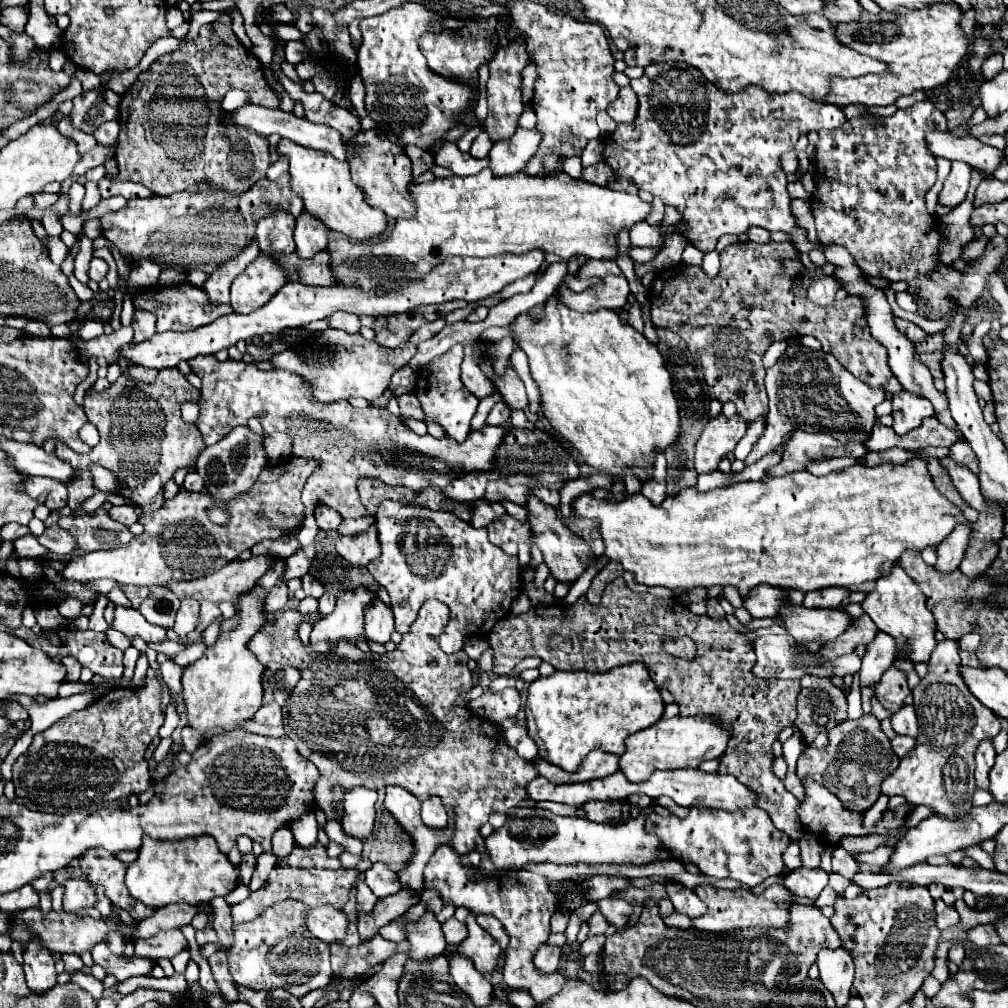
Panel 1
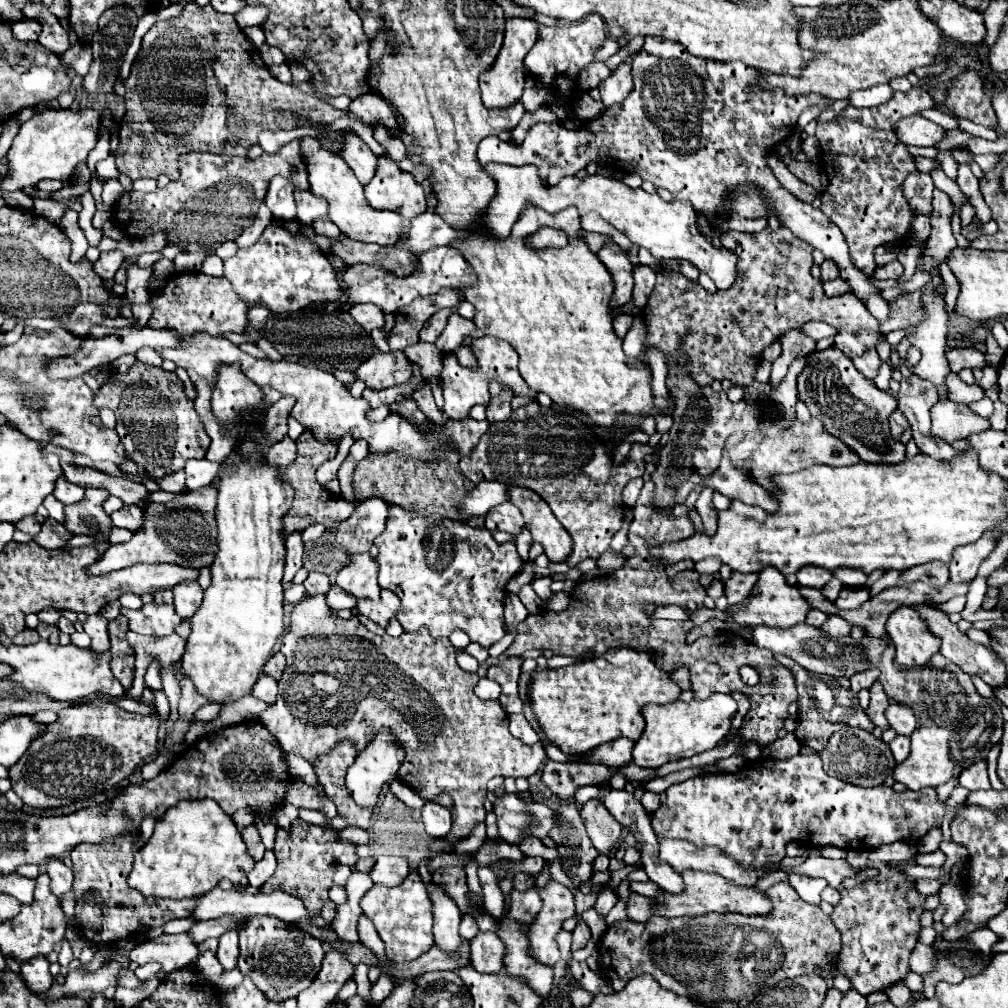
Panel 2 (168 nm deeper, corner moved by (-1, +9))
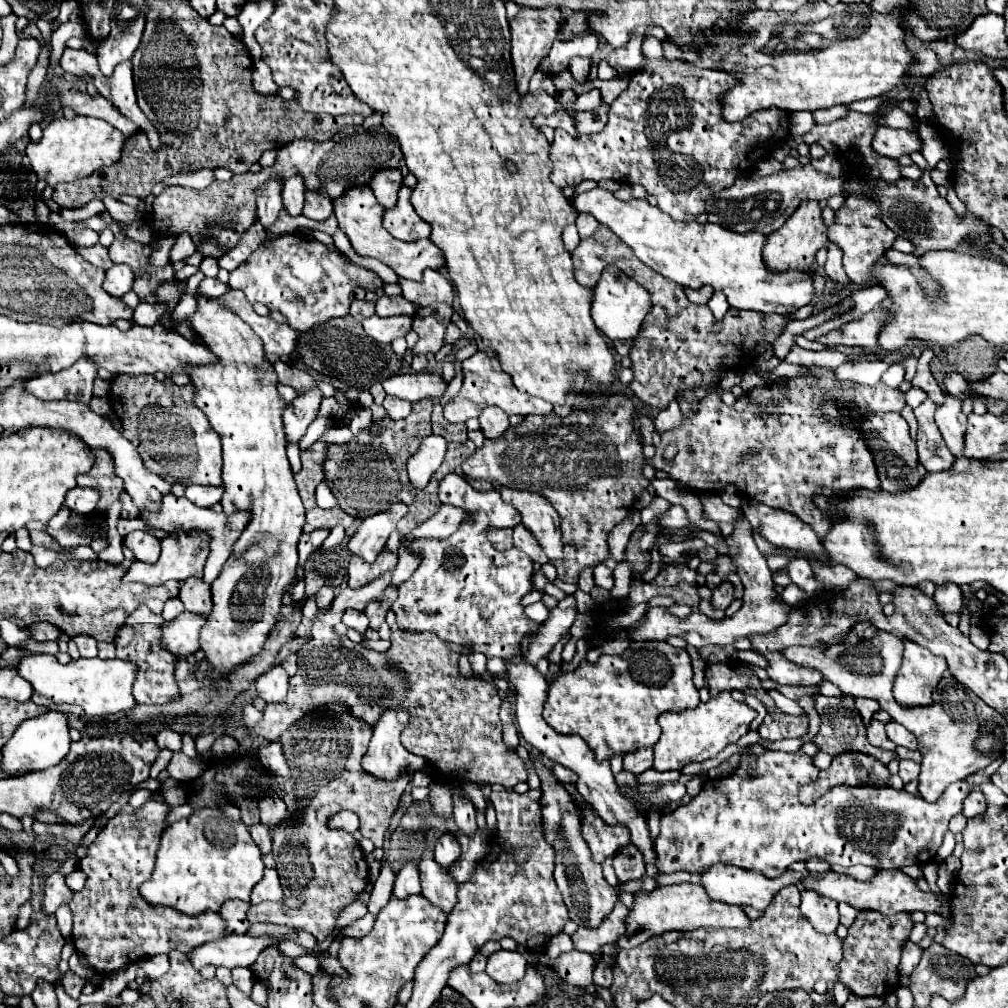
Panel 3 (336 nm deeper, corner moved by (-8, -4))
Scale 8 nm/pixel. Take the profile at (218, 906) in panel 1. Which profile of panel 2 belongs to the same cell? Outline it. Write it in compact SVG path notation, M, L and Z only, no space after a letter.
M228 928L222 936L220 936L220 944L218 944L218 952L216 952L220 964L226 970L236 968L236 956L238 956L238 930L236 928Z

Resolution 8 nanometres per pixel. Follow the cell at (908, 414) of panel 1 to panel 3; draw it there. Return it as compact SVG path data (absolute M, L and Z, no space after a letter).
M925 399L917 409L915 409L915 417L919 421L919 429L917 429L917 449L919 449L919 463L927 469L927 473L937 473L937 471L945 471L953 465L955 457L953 453L947 449L933 413L935 413L935 403L931 399Z

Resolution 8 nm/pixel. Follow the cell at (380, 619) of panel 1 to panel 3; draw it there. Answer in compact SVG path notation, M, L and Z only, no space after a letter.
M371 601L371 603L365 607L363 613L369 617L369 627L377 631L379 625L385 621L385 613L387 613L387 609L383 607L381 601Z

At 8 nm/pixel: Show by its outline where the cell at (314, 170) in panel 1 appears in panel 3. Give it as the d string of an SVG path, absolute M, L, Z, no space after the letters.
M357 185L355 189L349 189L347 193L343 193L343 197L335 199L333 203L335 203L335 215L339 221L339 227L349 237L353 249L359 255L379 259L381 263L389 265L399 277L413 279L413 281L421 281L425 269L439 271L445 267L445 257L443 257L441 249L437 245L433 245L429 239L415 241L415 243L403 243L387 233L387 229L383 227L385 207L379 205L379 201L375 199L373 191L367 185Z

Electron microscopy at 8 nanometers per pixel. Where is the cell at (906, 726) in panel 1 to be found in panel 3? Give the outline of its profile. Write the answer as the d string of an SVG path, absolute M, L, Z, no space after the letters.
M891 721L885 725L885 731L887 731L887 737L895 743L895 745L901 745L901 747L907 747L907 749L917 749L917 739L913 733L909 733L903 725Z

